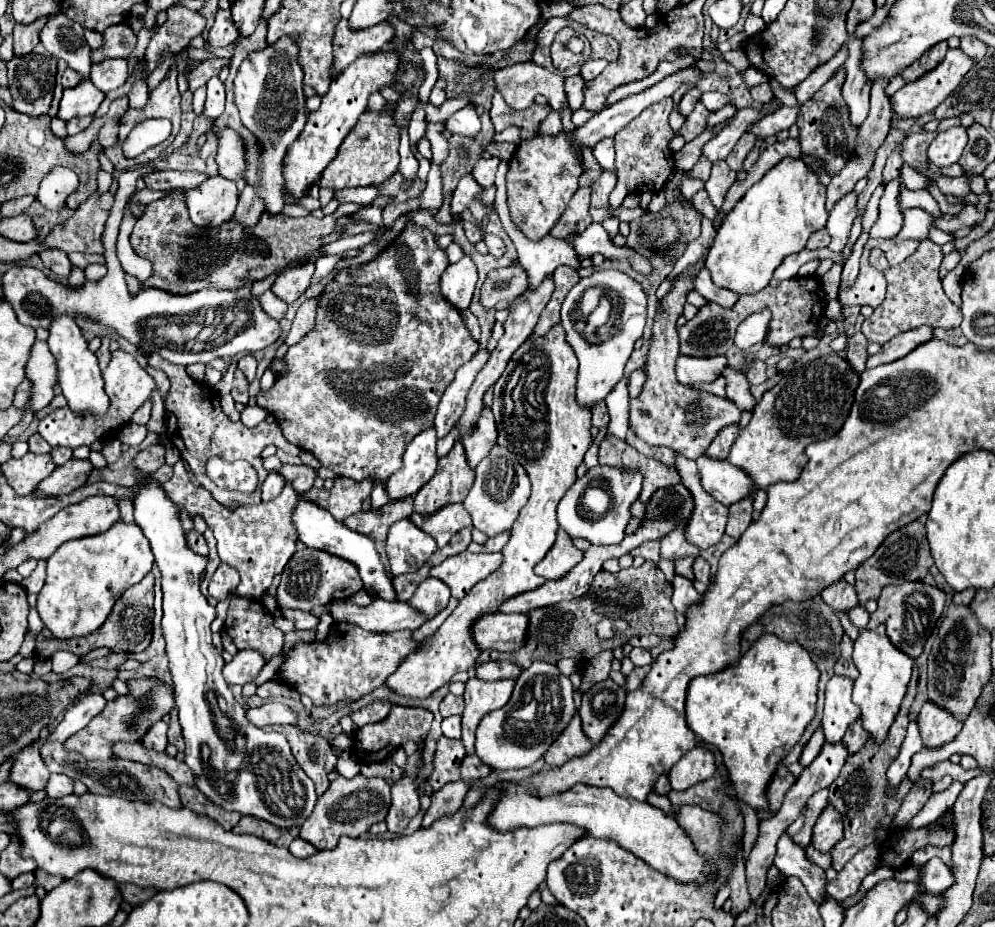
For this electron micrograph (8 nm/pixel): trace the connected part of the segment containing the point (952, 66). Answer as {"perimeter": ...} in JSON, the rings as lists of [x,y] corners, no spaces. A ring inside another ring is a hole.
{"perimeter":[[[948,50],[944,62],[940,62],[940,68],[934,68],[934,72],[928,72],[928,76],[922,76],[920,80],[914,80],[912,84],[906,84],[904,88],[900,88],[892,98],[890,98],[890,106],[894,116],[898,118],[920,118],[922,114],[932,112],[940,102],[944,102],[950,92],[962,82],[964,74],[974,66],[974,62],[960,50]]]}

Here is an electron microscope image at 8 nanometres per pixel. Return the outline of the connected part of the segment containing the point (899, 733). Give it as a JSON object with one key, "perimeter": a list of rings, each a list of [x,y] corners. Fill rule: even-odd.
{"perimeter":[[[914,668],[914,676],[912,676],[912,682],[908,686],[908,696],[904,698],[904,704],[888,732],[888,738],[884,740],[884,744],[872,744],[868,740],[866,748],[860,750],[856,756],[850,756],[840,772],[840,776],[836,778],[836,782],[830,786],[830,798],[828,802],[842,814],[842,824],[844,824],[844,836],[838,844],[834,844],[834,848],[830,850],[830,856],[832,856],[832,868],[836,872],[840,872],[844,868],[844,864],[860,850],[864,848],[864,844],[872,844],[874,838],[872,838],[872,832],[876,826],[884,826],[888,828],[902,804],[902,798],[906,796],[906,792],[910,790],[910,780],[906,780],[900,790],[898,790],[898,796],[896,798],[888,798],[886,796],[886,770],[888,766],[892,764],[892,760],[898,756],[898,750],[900,750],[900,744],[906,736],[906,726],[908,726],[908,706],[914,702],[914,696],[916,696],[916,678],[918,678],[918,668]]]}

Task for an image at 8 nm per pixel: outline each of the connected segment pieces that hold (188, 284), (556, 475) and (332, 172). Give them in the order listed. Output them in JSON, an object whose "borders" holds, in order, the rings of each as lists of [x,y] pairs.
{"borders":[[[[176,190],[172,196],[166,196],[158,202],[148,204],[148,208],[144,210],[144,214],[138,218],[130,242],[132,248],[136,250],[138,256],[146,258],[152,262],[152,276],[140,284],[140,288],[158,288],[158,290],[166,290],[170,294],[192,294],[204,288],[216,288],[216,290],[240,290],[246,284],[254,284],[258,280],[268,278],[270,274],[278,274],[284,272],[286,266],[290,262],[316,262],[322,250],[322,242],[320,238],[330,234],[334,230],[334,221],[342,216],[348,216],[359,211],[360,205],[355,203],[340,204],[337,210],[323,218],[314,218],[314,216],[306,216],[306,218],[290,218],[286,214],[280,216],[264,216],[260,218],[260,222],[254,228],[244,228],[234,224],[232,220],[226,222],[220,228],[194,228],[194,224],[190,224],[190,216],[188,216],[188,208],[180,196],[180,190]]],[[[556,324],[546,336],[528,338],[514,352],[504,374],[494,384],[492,412],[498,428],[498,444],[512,448],[520,464],[524,464],[532,480],[532,496],[512,526],[510,540],[502,550],[502,564],[458,602],[444,624],[420,642],[420,648],[402,660],[398,670],[386,680],[392,690],[410,698],[428,698],[434,690],[448,684],[456,672],[472,668],[482,652],[474,642],[472,624],[486,614],[496,614],[504,600],[534,590],[546,582],[546,578],[534,574],[534,566],[546,556],[556,540],[556,506],[560,496],[572,486],[572,480],[576,480],[576,466],[584,460],[588,446],[592,444],[590,410],[576,402],[574,382],[576,356],[566,342],[564,328]]],[[[390,102],[386,104],[384,112],[378,114],[378,112],[366,110],[358,118],[352,132],[340,144],[336,160],[332,160],[332,164],[328,164],[328,168],[324,170],[324,176],[320,178],[320,186],[330,186],[334,190],[342,190],[350,186],[376,186],[376,184],[382,184],[386,178],[390,178],[398,170],[400,130],[394,122],[394,110],[396,106],[394,102]]]]}

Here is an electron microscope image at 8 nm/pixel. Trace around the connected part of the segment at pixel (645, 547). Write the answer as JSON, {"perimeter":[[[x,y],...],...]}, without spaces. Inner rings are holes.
{"perimeter":[[[650,540],[650,542],[644,542],[638,548],[634,548],[632,556],[644,556],[650,562],[658,562],[658,556],[660,556],[658,550],[660,550],[660,542],[658,540],[654,540],[654,542]]]}

